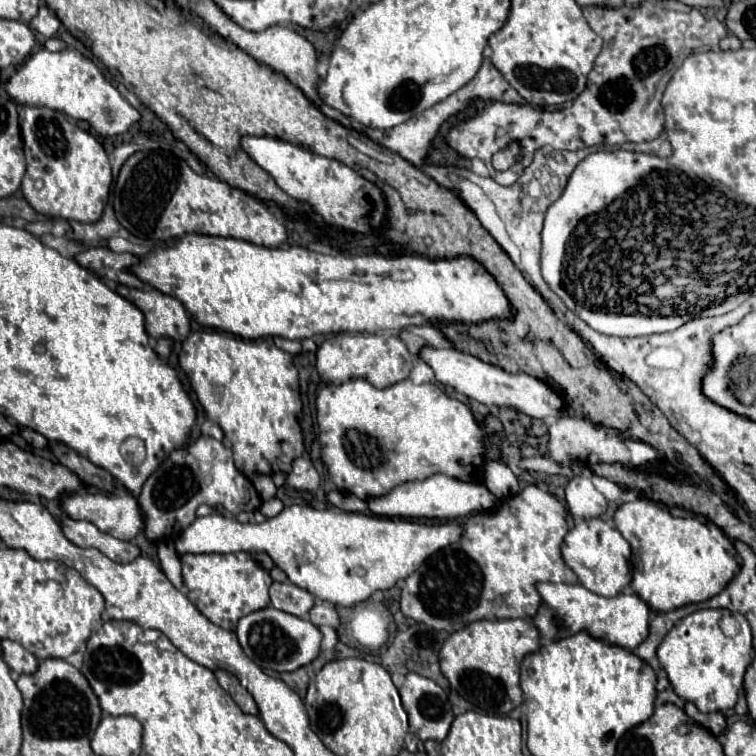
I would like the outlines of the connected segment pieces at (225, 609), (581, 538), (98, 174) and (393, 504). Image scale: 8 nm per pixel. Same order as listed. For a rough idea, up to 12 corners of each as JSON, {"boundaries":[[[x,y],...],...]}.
{"boundaries":[[[250,553],[182,555],[188,599],[214,625],[270,603]],[[582,519],[562,557],[580,583],[616,597],[632,581],[630,543]],[[20,107],[24,199],[96,223],[113,182],[96,137]],[[436,473],[368,501],[384,517],[458,519],[499,505],[484,483]]]}

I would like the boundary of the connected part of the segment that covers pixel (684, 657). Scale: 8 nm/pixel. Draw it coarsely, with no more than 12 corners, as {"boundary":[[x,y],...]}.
{"boundary":[[720,609],[680,619],[658,647],[676,695],[702,713],[736,705],[752,631]]}

